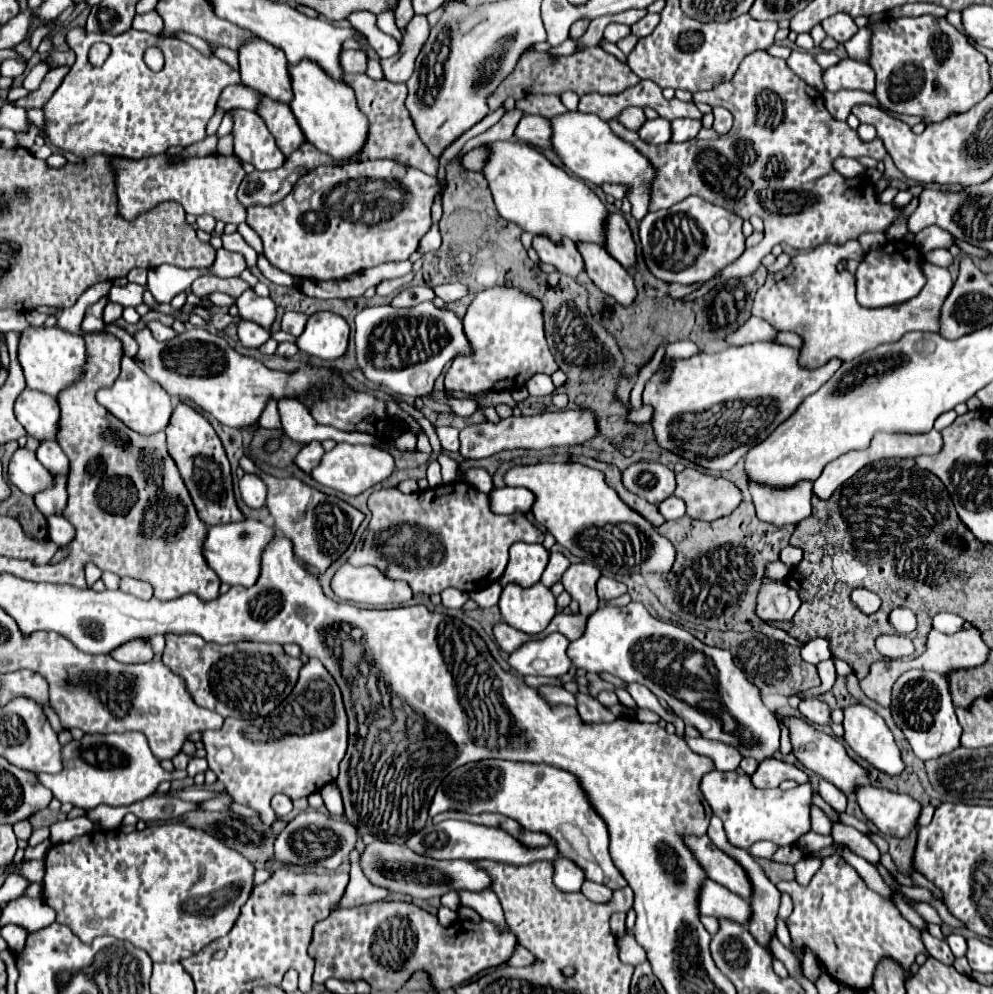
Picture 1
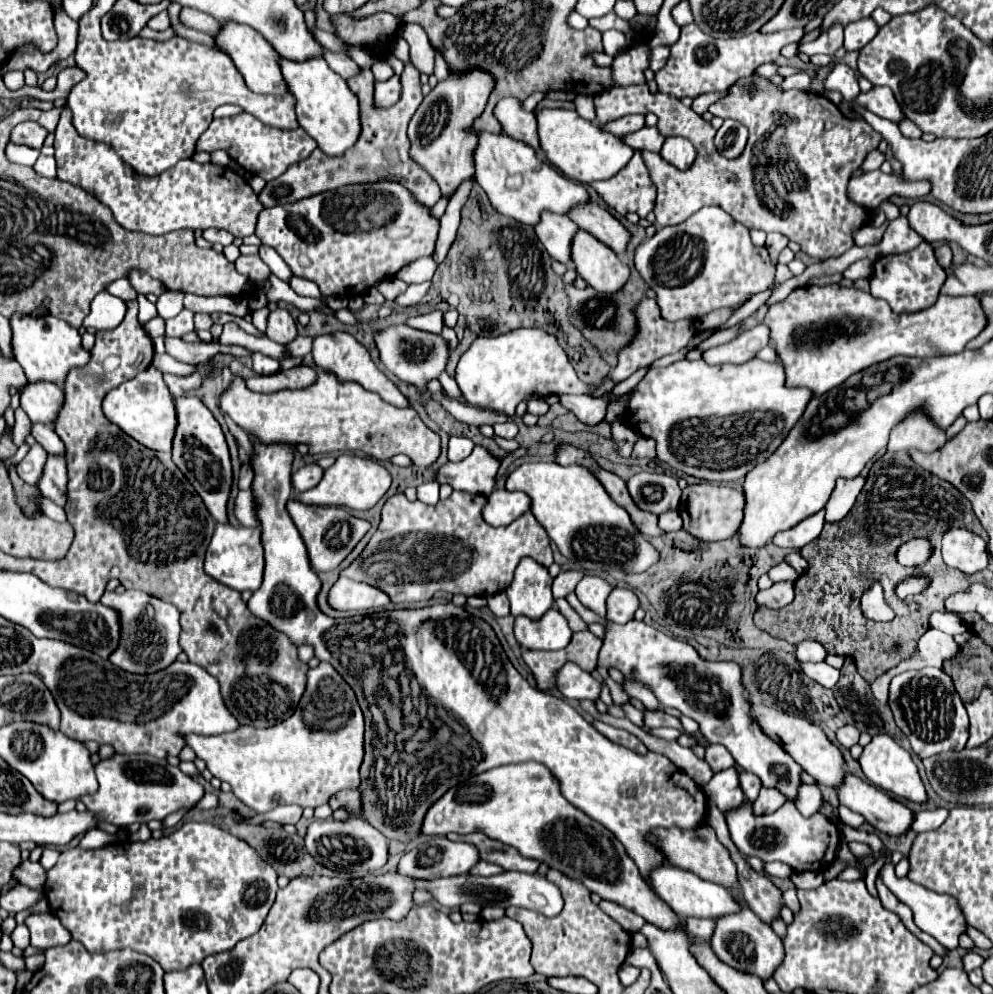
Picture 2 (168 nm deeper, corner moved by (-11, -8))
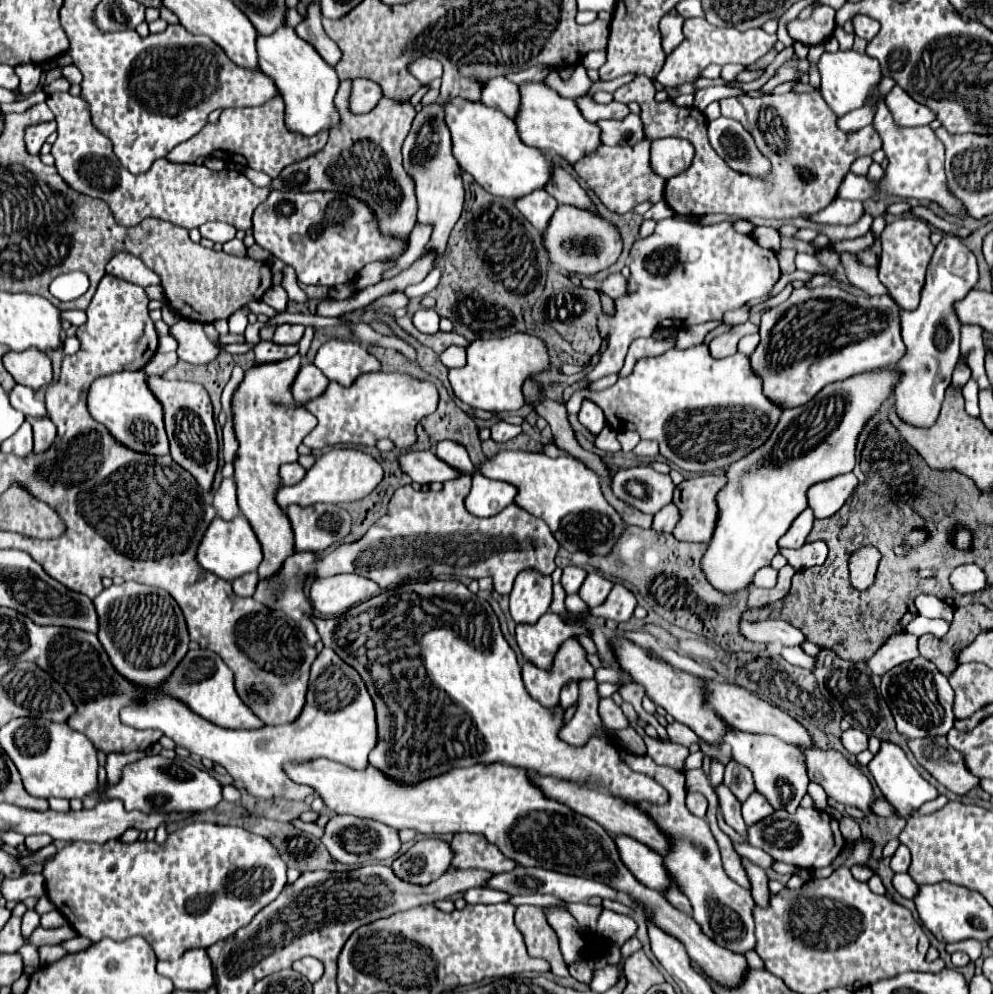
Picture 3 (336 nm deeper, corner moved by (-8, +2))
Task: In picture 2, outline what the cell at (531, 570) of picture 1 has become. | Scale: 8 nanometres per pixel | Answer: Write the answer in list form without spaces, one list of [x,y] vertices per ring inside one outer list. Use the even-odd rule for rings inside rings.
[[[531,558],[521,560],[513,584],[505,590],[511,602],[511,614],[515,618],[527,616],[539,620],[549,608],[553,608],[551,582],[553,578],[541,564],[535,564]]]

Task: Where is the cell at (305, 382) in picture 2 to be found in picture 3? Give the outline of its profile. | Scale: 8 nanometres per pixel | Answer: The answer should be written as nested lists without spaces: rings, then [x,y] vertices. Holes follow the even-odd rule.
[[[302,364],[302,368],[298,370],[292,382],[292,396],[298,402],[312,400],[324,392],[326,384],[328,384],[328,378],[324,378],[324,374],[314,364]]]

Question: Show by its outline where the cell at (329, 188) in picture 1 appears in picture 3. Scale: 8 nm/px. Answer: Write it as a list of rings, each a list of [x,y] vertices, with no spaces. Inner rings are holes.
[[[272,190],[266,202],[254,210],[252,230],[256,244],[296,270],[298,282],[328,288],[352,284],[366,264],[390,260],[406,252],[406,240],[384,234],[376,226],[372,208],[350,194]]]

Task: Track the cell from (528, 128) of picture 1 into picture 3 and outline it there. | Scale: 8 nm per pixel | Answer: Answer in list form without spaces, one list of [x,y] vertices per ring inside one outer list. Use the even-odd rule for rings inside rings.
[[[492,78],[484,90],[482,90],[482,102],[486,106],[492,106],[504,114],[508,114],[508,118],[516,118],[516,110],[520,110],[520,94],[518,94],[518,86],[512,84],[506,78]]]

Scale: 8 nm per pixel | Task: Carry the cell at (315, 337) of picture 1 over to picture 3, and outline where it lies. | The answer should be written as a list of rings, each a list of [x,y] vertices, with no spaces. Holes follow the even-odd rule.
[[[328,340],[320,346],[314,364],[328,380],[350,386],[360,372],[376,372],[382,368],[380,360],[356,342]]]

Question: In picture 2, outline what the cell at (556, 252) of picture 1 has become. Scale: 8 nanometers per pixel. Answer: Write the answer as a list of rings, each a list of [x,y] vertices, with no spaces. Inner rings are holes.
[[[541,212],[541,220],[535,224],[535,234],[557,262],[571,266],[571,236],[575,236],[575,228],[577,224],[565,214]]]

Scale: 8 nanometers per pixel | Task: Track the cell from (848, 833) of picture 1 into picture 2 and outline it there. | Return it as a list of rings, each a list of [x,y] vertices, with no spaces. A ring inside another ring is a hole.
[[[887,864],[887,866],[881,868],[881,878],[887,884],[887,888],[903,904],[907,904],[911,908],[915,924],[923,932],[931,934],[937,942],[941,942],[949,950],[955,950],[959,946],[959,936],[967,932],[967,922],[965,922],[965,916],[963,916],[959,907],[959,902],[953,896],[949,896],[949,894],[937,894],[937,892],[927,890],[927,888],[923,888],[923,886],[907,880],[907,878],[897,878],[895,872],[893,872],[893,864]],[[945,910],[949,910],[949,912],[945,912]]]

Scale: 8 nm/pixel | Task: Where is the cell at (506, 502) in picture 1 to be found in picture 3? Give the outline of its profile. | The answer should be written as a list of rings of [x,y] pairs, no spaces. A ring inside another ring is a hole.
[[[476,472],[472,476],[472,490],[466,498],[466,508],[474,516],[494,516],[510,506],[516,498],[516,488],[506,482],[484,478],[484,474]]]

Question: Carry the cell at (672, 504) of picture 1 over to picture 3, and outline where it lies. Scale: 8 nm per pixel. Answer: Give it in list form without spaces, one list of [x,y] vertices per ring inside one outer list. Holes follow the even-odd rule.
[[[668,504],[654,514],[652,528],[660,530],[660,532],[672,532],[676,528],[678,520],[680,520],[680,510],[674,504]]]

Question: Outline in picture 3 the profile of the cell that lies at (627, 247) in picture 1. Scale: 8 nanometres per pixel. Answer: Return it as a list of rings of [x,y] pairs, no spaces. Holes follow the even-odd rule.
[[[554,166],[552,178],[544,188],[550,196],[554,196],[560,204],[570,204],[576,208],[586,208],[586,210],[594,210],[594,214],[598,214],[596,206],[592,204],[592,200],[588,198],[586,190],[560,166]]]

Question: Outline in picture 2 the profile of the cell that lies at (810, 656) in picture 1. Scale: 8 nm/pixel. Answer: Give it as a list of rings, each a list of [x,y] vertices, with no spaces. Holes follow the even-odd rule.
[[[801,640],[795,646],[795,658],[803,662],[823,662],[827,656],[825,648],[817,640]]]

